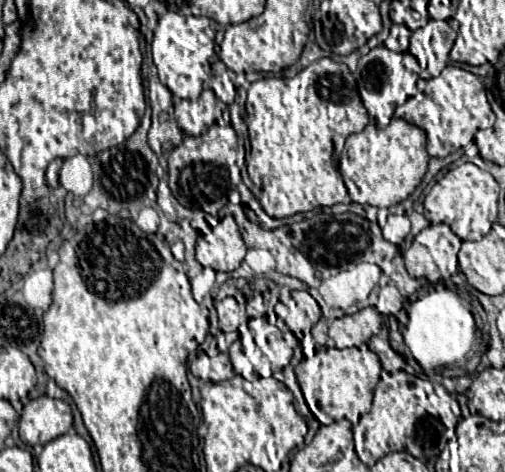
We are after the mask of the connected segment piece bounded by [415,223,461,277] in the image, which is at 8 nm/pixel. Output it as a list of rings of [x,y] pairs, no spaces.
[[[445,223],[429,225],[415,237],[415,241],[429,249],[429,253],[431,253],[435,265],[441,269],[443,277],[459,271],[457,255],[459,247],[461,247],[461,239],[449,229],[449,225],[445,225]]]

